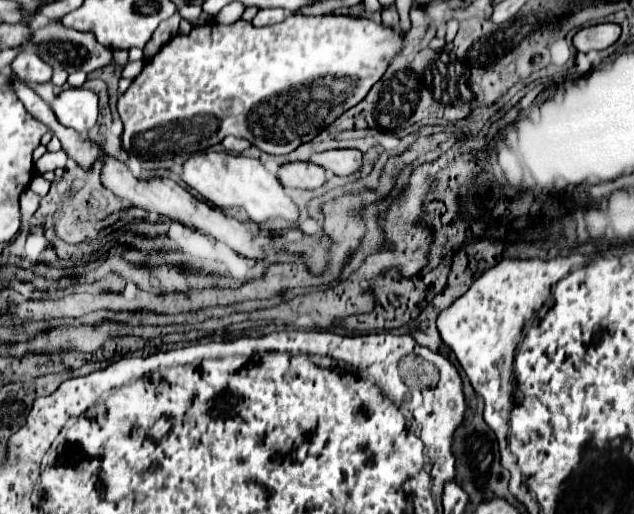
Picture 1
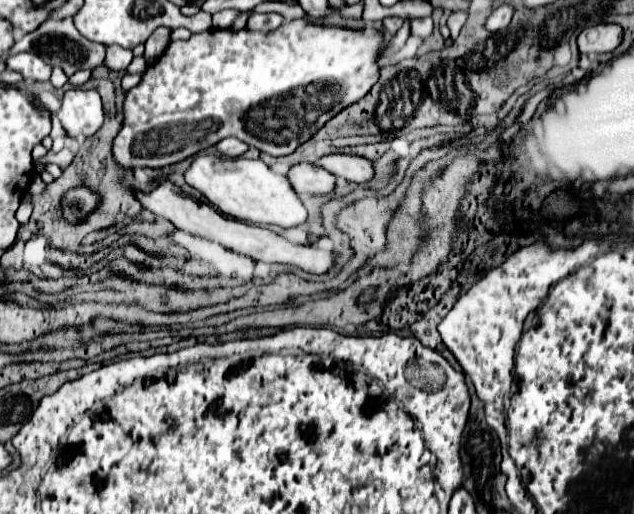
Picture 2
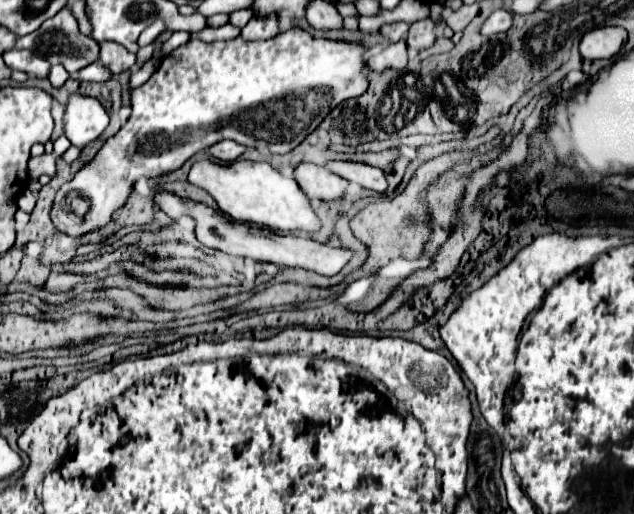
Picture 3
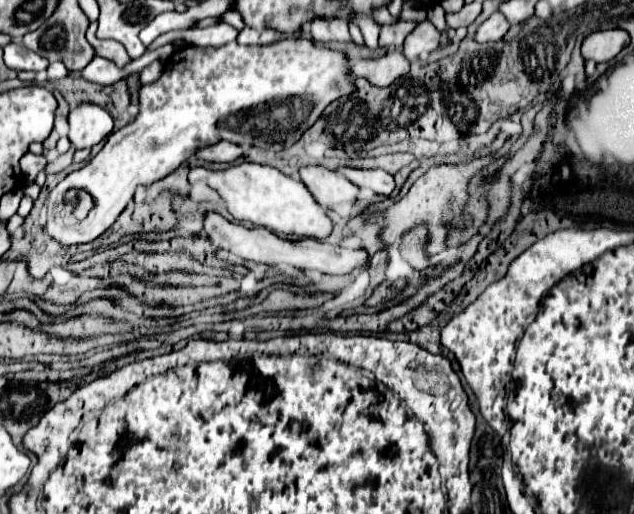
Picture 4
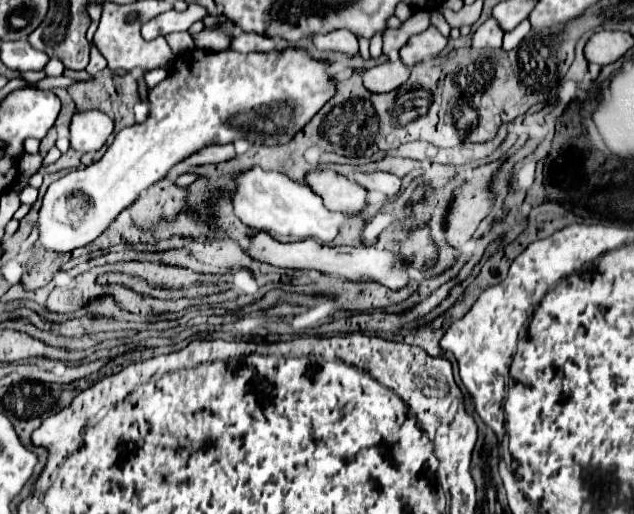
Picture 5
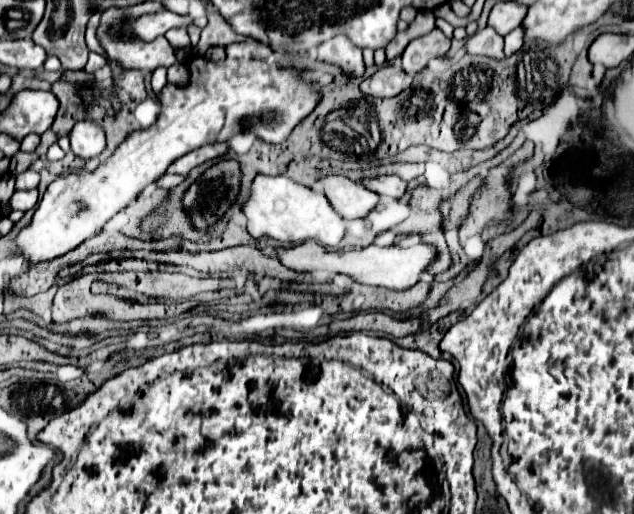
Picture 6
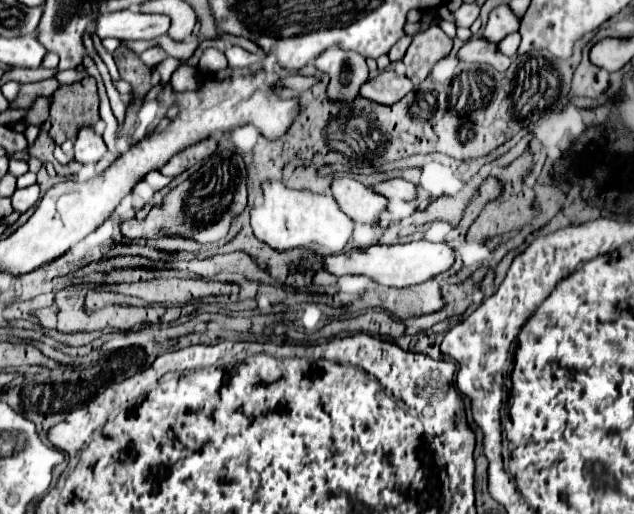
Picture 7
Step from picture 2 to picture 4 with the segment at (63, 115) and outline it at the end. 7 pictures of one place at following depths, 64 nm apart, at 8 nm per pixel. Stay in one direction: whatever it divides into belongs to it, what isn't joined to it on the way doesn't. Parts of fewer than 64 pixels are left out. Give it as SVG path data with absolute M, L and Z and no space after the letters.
M82 102L68 114L68 138L74 148L92 148L112 132L112 116L98 104Z

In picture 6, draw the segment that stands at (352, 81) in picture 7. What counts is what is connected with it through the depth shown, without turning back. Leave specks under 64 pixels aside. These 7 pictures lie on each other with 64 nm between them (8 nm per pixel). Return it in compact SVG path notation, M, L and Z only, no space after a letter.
M334 36L326 42L322 42L316 48L318 60L326 60L332 64L338 64L348 74L362 74L364 62L362 62L362 50L350 42L348 36Z

